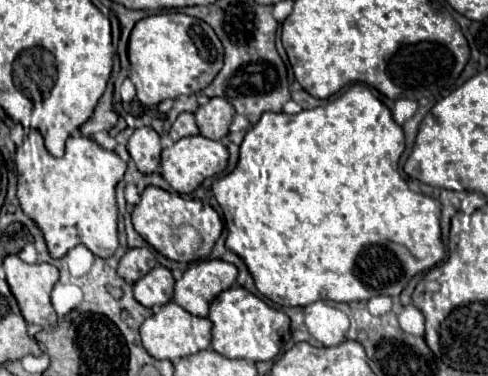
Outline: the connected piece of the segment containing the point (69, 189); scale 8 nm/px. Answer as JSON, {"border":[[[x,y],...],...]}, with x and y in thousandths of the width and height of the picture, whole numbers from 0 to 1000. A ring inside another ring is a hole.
{"border":[[[78,346],[53,356],[45,388],[33,399],[33,452],[37,452],[37,537],[57,580],[66,580],[90,622],[98,670],[107,686],[131,686],[139,665],[168,649],[201,686],[225,686],[242,660],[238,612],[238,521],[234,500],[258,457],[258,431],[246,426],[238,404],[213,399],[193,372],[172,362],[148,362],[135,378],[135,410],[127,420],[107,420],[90,394],[90,372]]]}

